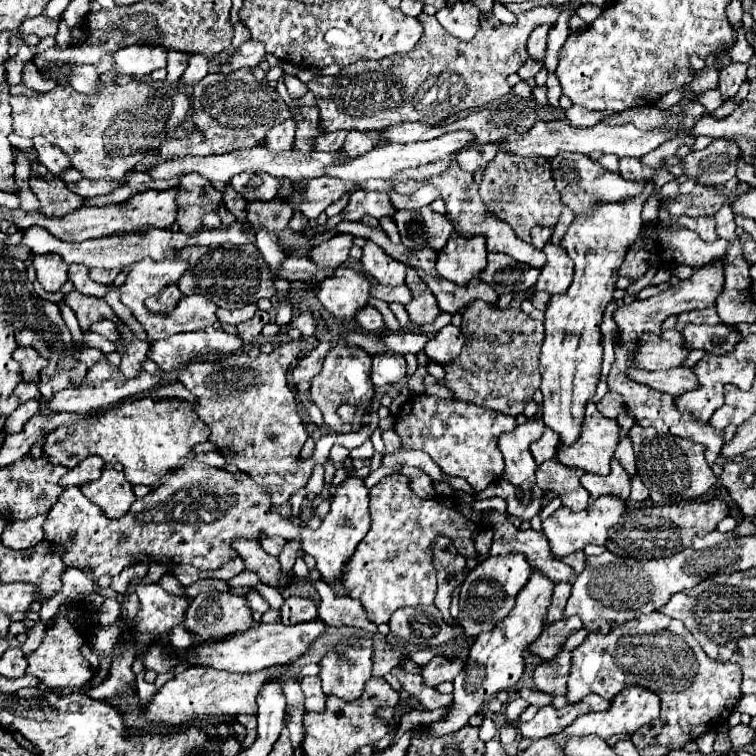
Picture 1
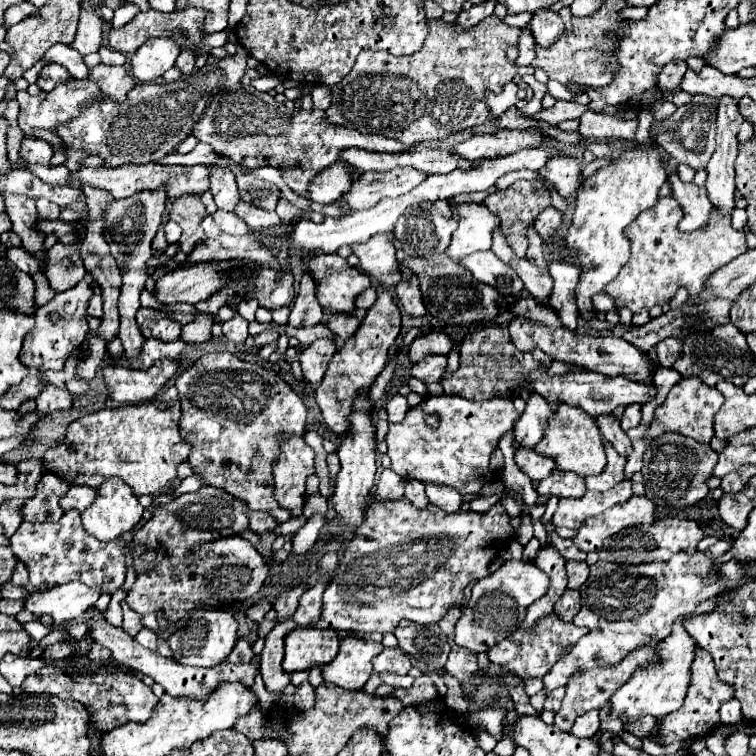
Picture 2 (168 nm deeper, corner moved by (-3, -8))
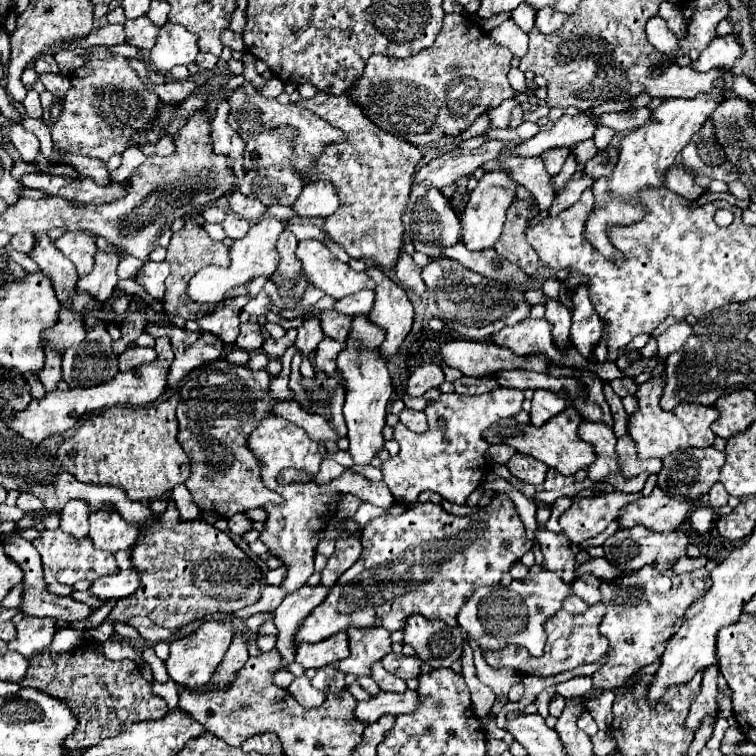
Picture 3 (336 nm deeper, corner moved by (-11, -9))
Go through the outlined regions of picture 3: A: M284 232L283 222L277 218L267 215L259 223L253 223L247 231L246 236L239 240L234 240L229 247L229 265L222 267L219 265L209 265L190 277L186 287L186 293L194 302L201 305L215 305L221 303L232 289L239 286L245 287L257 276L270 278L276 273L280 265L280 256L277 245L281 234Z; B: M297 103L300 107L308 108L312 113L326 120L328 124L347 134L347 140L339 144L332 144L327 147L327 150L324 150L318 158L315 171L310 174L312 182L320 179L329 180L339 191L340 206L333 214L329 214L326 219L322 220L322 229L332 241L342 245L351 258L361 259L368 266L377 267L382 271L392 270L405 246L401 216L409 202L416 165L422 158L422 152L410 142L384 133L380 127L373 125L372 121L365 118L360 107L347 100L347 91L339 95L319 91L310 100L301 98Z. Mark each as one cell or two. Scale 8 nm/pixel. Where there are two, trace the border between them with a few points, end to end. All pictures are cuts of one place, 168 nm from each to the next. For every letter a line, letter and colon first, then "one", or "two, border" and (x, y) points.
A: one
B: one

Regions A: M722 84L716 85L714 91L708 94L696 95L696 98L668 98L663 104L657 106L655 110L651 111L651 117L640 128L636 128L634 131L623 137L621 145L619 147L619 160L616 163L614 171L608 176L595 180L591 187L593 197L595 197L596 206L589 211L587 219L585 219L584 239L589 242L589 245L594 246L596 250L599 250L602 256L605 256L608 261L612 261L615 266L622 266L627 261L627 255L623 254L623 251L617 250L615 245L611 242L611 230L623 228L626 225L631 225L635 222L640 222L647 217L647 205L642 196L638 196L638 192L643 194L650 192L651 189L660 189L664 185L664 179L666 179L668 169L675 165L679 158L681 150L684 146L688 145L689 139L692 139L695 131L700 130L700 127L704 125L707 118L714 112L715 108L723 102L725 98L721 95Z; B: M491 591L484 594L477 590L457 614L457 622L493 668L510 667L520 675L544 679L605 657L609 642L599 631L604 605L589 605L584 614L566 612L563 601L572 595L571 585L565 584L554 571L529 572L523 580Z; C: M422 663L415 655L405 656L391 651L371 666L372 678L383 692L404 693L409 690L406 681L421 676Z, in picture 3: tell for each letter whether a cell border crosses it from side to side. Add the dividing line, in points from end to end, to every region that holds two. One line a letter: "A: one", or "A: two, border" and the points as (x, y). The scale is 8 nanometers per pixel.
A: one
B: two, border (562, 609), (542, 625), (546, 638), (539, 656), (531, 655), (514, 643), (483, 653)
C: two, border (381, 661), (383, 667), (405, 681)

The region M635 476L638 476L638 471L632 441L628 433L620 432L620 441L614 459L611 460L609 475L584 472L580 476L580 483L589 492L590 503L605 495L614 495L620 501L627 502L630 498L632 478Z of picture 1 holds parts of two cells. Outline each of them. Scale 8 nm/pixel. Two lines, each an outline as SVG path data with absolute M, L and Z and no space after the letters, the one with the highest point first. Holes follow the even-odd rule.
M620 432L620 441L617 444L614 458L622 465L622 468L630 474L631 478L638 476L636 458L632 447L632 441L629 439L628 433Z
M614 458L611 460L609 475L601 476L584 472L580 476L580 483L589 492L590 503L605 495L614 495L620 501L627 502L630 498L632 478Z

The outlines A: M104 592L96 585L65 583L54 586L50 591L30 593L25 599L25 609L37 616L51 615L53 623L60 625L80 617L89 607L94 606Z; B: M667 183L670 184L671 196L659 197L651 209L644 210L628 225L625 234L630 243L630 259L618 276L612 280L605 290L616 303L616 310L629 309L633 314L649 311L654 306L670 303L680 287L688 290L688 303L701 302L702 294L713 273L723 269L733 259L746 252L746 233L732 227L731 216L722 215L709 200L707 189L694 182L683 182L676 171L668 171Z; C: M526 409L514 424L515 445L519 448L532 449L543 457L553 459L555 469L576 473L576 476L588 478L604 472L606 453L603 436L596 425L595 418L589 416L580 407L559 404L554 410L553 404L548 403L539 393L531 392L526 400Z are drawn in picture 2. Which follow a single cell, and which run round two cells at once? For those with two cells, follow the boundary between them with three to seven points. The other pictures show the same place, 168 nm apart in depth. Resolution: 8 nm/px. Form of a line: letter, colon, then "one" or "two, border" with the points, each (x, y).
A: one
B: two, border (671, 195), (682, 211), (678, 224), (681, 230), (693, 231), (701, 227), (714, 207)
C: two, border (554, 410), (546, 420), (546, 428), (533, 449)

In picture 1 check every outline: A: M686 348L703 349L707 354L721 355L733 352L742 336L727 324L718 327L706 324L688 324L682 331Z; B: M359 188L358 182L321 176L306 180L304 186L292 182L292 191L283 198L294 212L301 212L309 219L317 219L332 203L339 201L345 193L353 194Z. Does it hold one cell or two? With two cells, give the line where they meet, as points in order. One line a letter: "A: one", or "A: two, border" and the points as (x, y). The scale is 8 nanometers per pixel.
A: one
B: one

